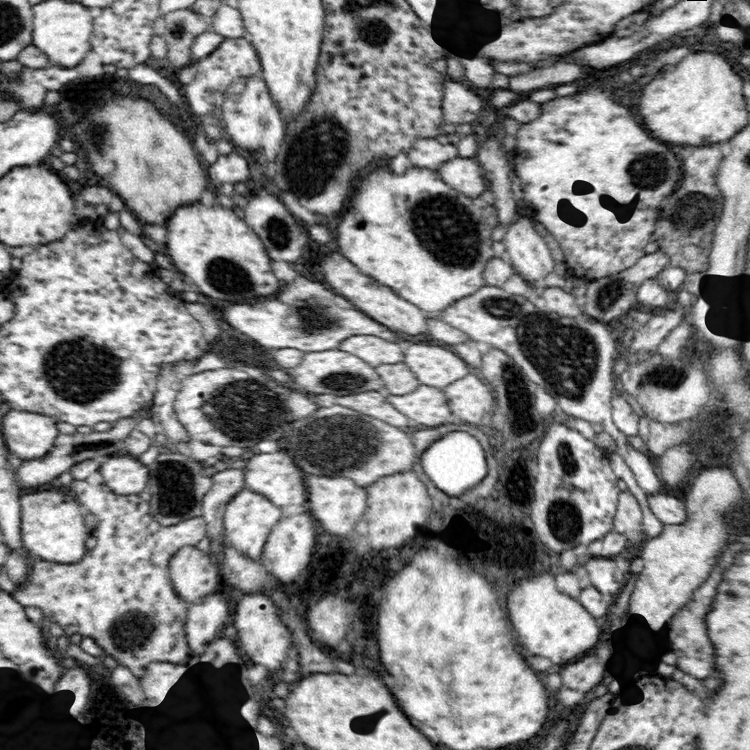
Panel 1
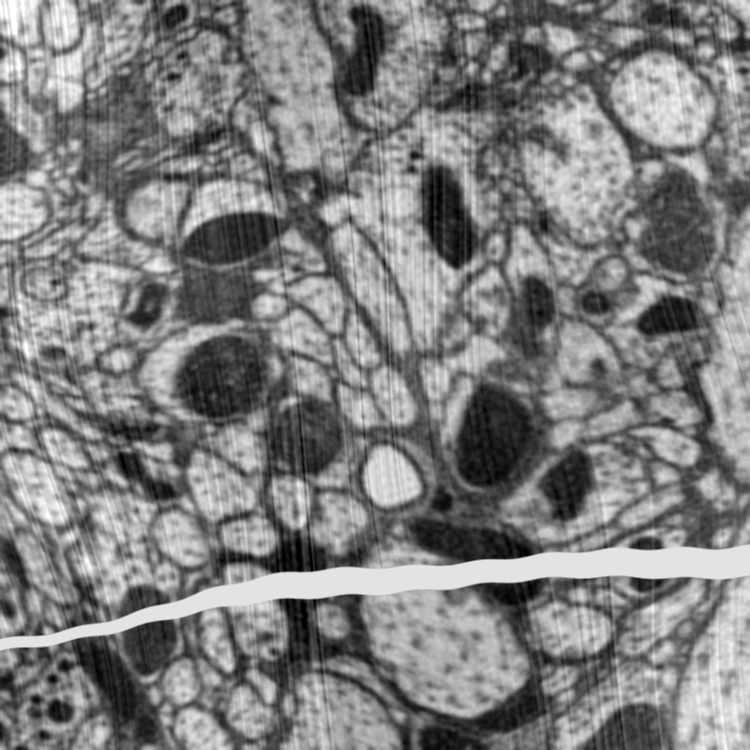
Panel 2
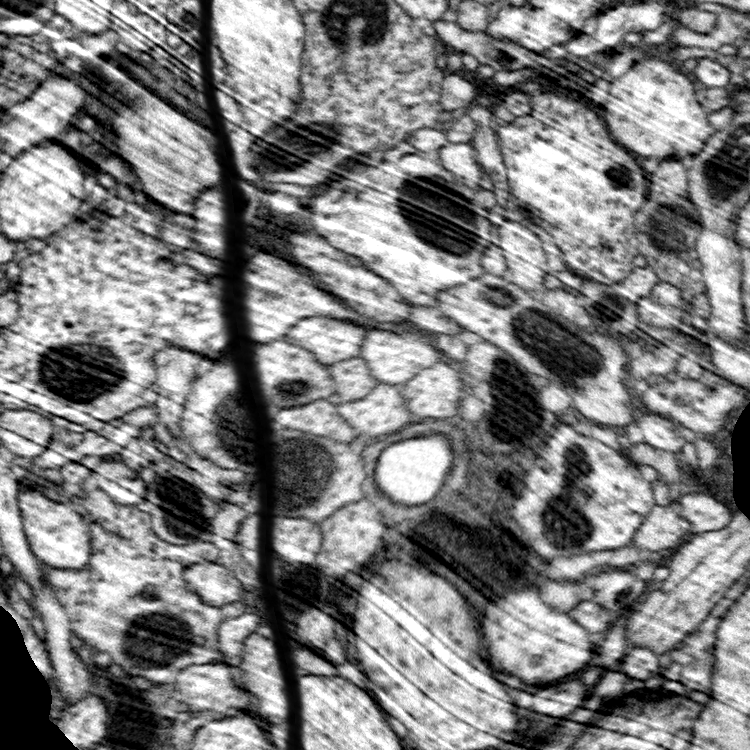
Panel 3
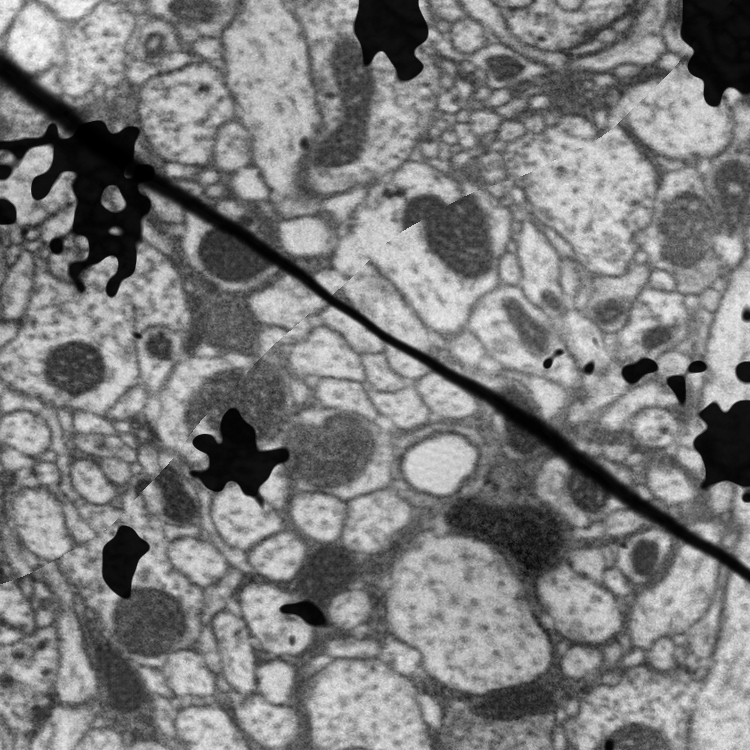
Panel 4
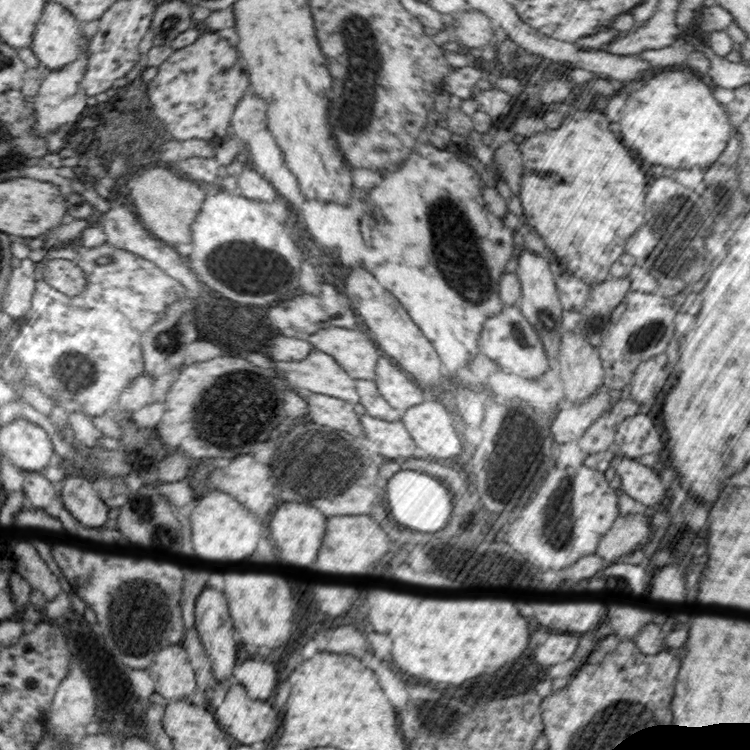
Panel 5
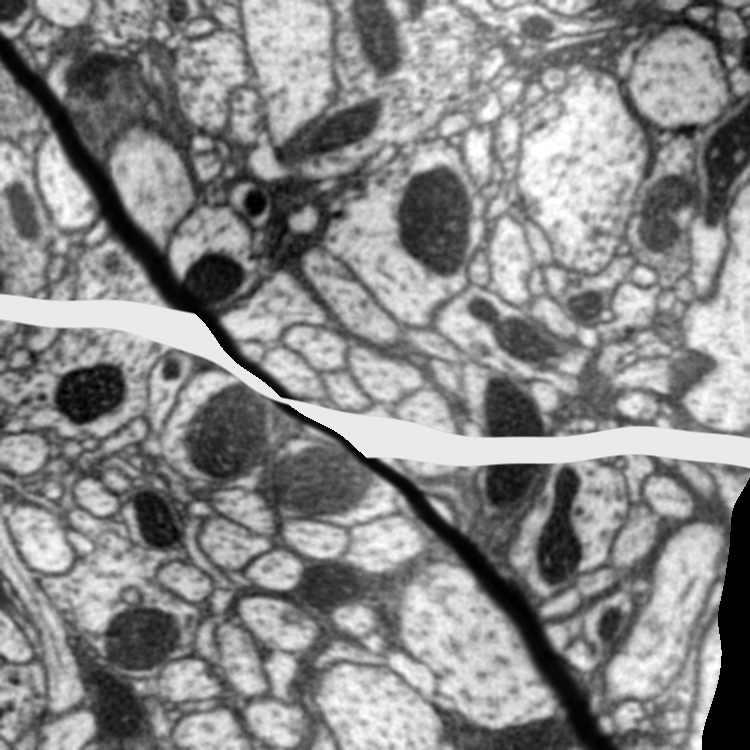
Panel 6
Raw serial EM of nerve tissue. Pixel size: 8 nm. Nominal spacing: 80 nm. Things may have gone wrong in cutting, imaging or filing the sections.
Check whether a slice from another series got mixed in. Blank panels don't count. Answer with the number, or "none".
none

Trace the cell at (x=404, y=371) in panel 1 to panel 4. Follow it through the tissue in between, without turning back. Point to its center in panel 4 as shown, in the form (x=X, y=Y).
(x=377, y=370)

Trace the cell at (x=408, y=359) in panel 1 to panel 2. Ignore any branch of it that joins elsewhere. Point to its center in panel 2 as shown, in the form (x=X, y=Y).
(x=363, y=347)

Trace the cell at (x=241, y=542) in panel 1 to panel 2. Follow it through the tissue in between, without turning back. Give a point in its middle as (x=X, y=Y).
(x=221, y=493)

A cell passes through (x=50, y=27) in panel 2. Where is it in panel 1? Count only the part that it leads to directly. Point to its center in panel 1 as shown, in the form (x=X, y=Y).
(x=63, y=30)

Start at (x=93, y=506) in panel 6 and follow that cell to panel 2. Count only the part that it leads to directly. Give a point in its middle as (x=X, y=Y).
(x=62, y=448)

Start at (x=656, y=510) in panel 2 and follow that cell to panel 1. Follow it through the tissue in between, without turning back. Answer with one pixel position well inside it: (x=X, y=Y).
(x=629, y=517)

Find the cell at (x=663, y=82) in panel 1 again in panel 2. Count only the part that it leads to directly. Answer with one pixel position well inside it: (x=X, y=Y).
(x=658, y=96)

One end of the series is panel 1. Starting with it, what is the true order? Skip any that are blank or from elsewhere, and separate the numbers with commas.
1, 3, 6, 4, 5, 2

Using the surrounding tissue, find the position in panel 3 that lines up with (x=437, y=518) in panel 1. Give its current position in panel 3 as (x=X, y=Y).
(x=398, y=534)

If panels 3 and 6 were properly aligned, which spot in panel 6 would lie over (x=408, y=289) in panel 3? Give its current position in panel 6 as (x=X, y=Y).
(x=393, y=301)

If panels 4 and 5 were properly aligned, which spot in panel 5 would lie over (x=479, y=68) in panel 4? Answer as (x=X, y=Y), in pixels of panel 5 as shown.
(x=490, y=59)

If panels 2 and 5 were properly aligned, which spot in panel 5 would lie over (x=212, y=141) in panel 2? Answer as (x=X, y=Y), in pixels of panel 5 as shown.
(x=217, y=150)

